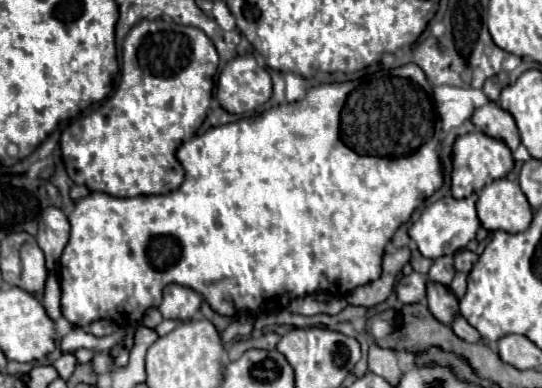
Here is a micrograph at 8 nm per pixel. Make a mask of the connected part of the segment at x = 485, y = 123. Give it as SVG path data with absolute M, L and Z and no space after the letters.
M489 101L487 105L475 109L471 123L475 127L479 127L483 133L497 137L497 139L503 139L511 151L515 151L521 143L513 115L505 109L501 109L495 101Z

